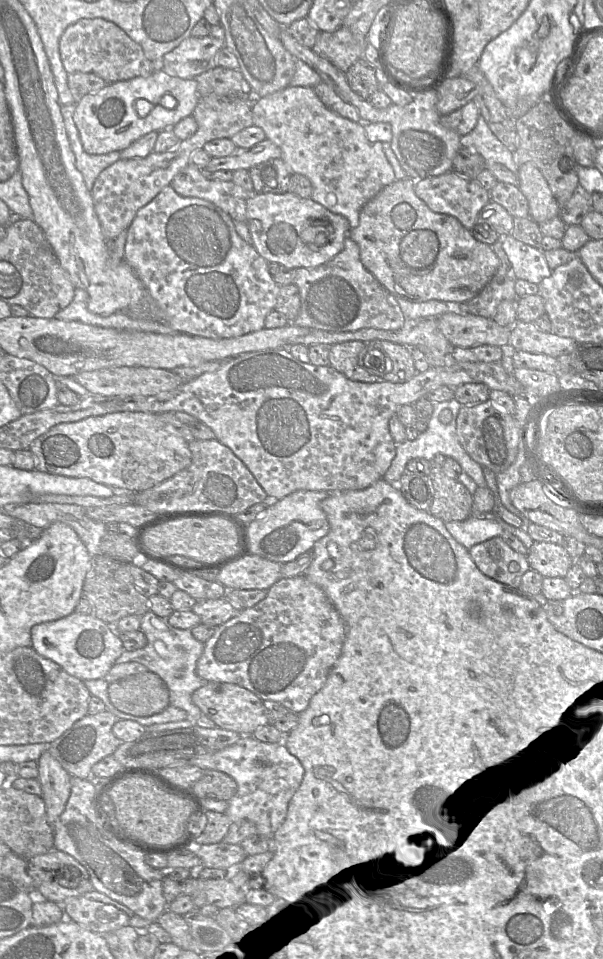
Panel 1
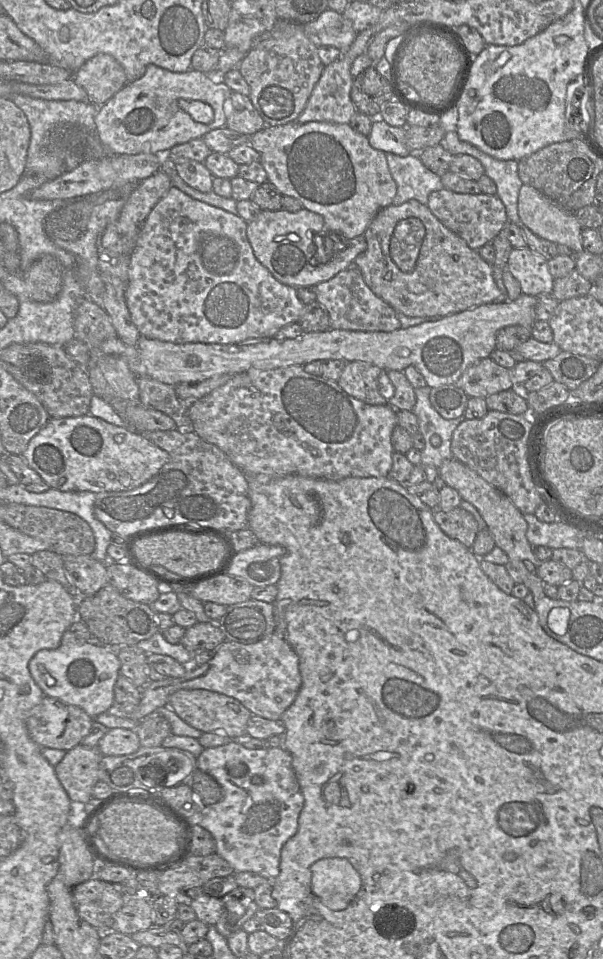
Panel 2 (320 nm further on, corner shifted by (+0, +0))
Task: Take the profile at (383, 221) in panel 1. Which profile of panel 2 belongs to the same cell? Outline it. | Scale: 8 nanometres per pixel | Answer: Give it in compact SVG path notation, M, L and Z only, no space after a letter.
M415 199L379 211L363 236L367 248L354 263L371 291L408 317L446 317L501 299L492 265Z

